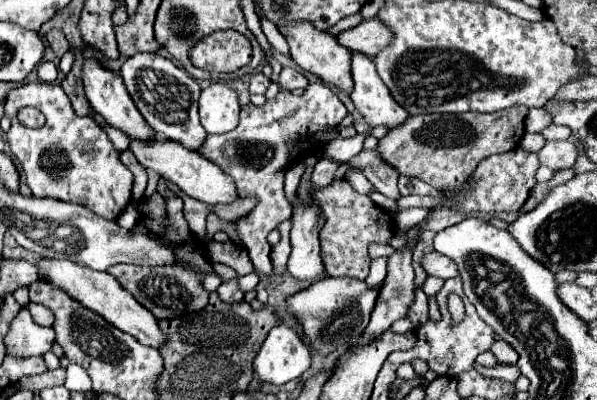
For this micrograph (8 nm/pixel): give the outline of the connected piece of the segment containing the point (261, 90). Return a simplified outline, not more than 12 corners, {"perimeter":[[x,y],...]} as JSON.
{"perimeter":[[264,74],[250,80],[250,94],[266,94],[270,80]]}

